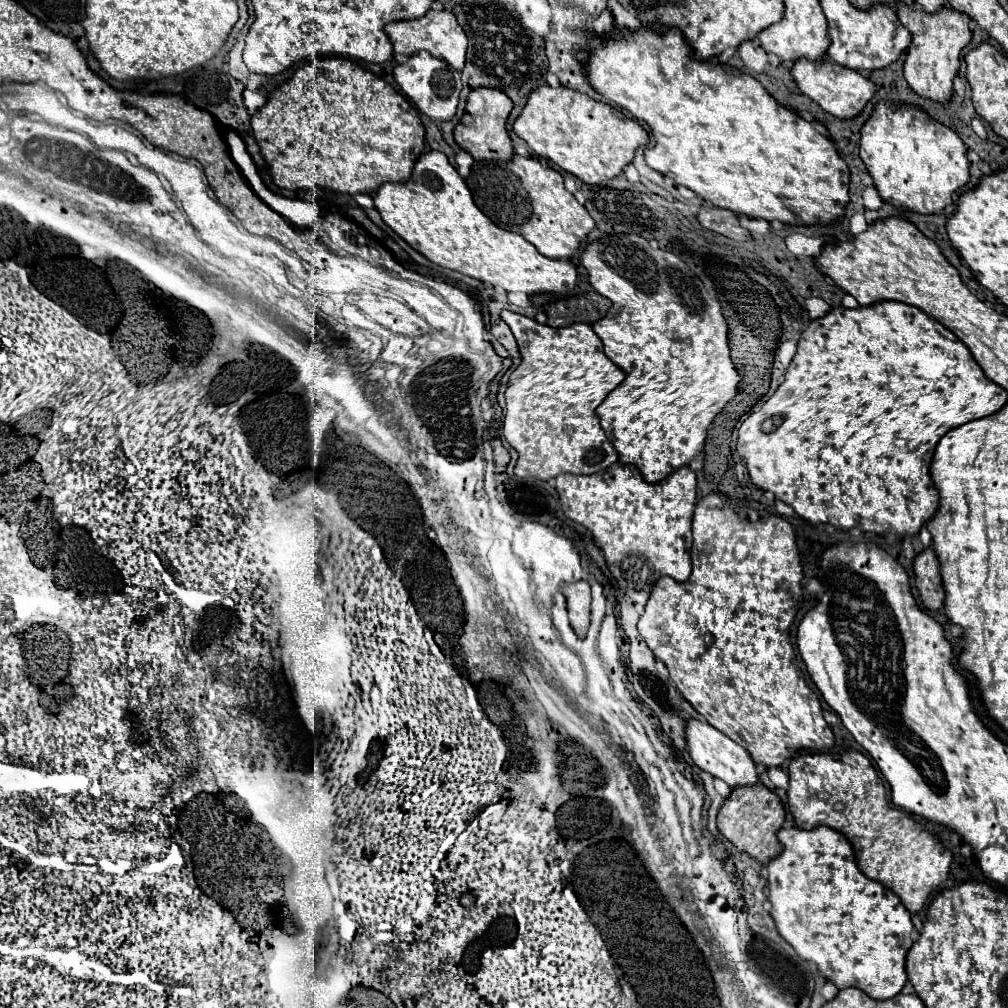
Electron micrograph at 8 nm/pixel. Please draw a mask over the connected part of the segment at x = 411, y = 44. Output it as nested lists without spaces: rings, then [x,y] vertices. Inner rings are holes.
[[[429,10],[425,16],[415,18],[415,20],[401,20],[401,22],[391,22],[385,28],[387,36],[393,42],[393,50],[403,56],[413,56],[421,50],[429,52],[431,56],[445,60],[451,68],[461,70],[465,64],[465,50],[467,50],[467,36],[463,28],[459,28],[455,16],[447,10]]]

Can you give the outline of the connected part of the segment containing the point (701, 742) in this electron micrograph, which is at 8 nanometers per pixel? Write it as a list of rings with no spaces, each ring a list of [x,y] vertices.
[[[689,718],[685,722],[685,740],[687,740],[687,750],[693,758],[693,762],[701,770],[705,770],[705,772],[721,778],[723,782],[727,782],[731,788],[751,786],[751,784],[757,782],[757,768],[751,762],[749,752],[745,748],[741,748],[739,744],[731,742],[723,732],[713,728],[709,722],[699,720],[699,718]]]

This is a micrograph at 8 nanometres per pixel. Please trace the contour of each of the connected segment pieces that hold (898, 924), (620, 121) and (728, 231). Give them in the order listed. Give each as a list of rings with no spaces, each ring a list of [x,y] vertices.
[[[817,826],[817,828],[811,828],[811,830],[801,830],[801,828],[781,828],[777,832],[777,838],[779,842],[783,844],[783,852],[775,856],[775,860],[771,858],[767,862],[767,870],[769,870],[769,902],[771,902],[771,918],[775,922],[775,928],[779,930],[779,934],[795,948],[795,952],[803,958],[803,960],[809,960],[809,962],[815,962],[819,972],[829,980],[833,982],[839,990],[843,988],[859,988],[863,990],[867,996],[875,998],[875,1000],[887,1000],[887,998],[893,998],[901,992],[901,988],[905,986],[907,982],[907,974],[905,974],[905,956],[907,956],[907,950],[911,948],[913,944],[913,922],[911,922],[911,914],[905,910],[905,906],[901,904],[901,900],[891,892],[887,890],[883,884],[875,882],[875,880],[869,880],[865,878],[857,864],[855,864],[855,856],[853,856],[853,848],[851,844],[847,842],[847,838],[843,838],[843,834],[827,828],[827,826]]]
[[[549,84],[529,94],[527,104],[513,122],[513,132],[523,138],[535,154],[549,158],[585,184],[601,184],[619,176],[625,164],[633,160],[635,150],[649,140],[645,128],[635,118],[627,118],[613,106],[567,86],[551,88]]]
[[[701,208],[699,214],[697,214],[697,220],[701,222],[703,228],[707,230],[713,230],[713,232],[719,232],[731,240],[749,240],[751,234],[739,224],[737,216],[731,212],[731,210],[725,210],[725,208]]]

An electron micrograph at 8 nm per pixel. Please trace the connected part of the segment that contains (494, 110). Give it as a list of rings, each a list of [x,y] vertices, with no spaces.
[[[477,88],[467,98],[465,114],[455,126],[455,142],[475,160],[511,160],[515,150],[505,128],[511,108],[513,104],[507,96],[503,96],[503,92],[495,92],[493,88]]]

